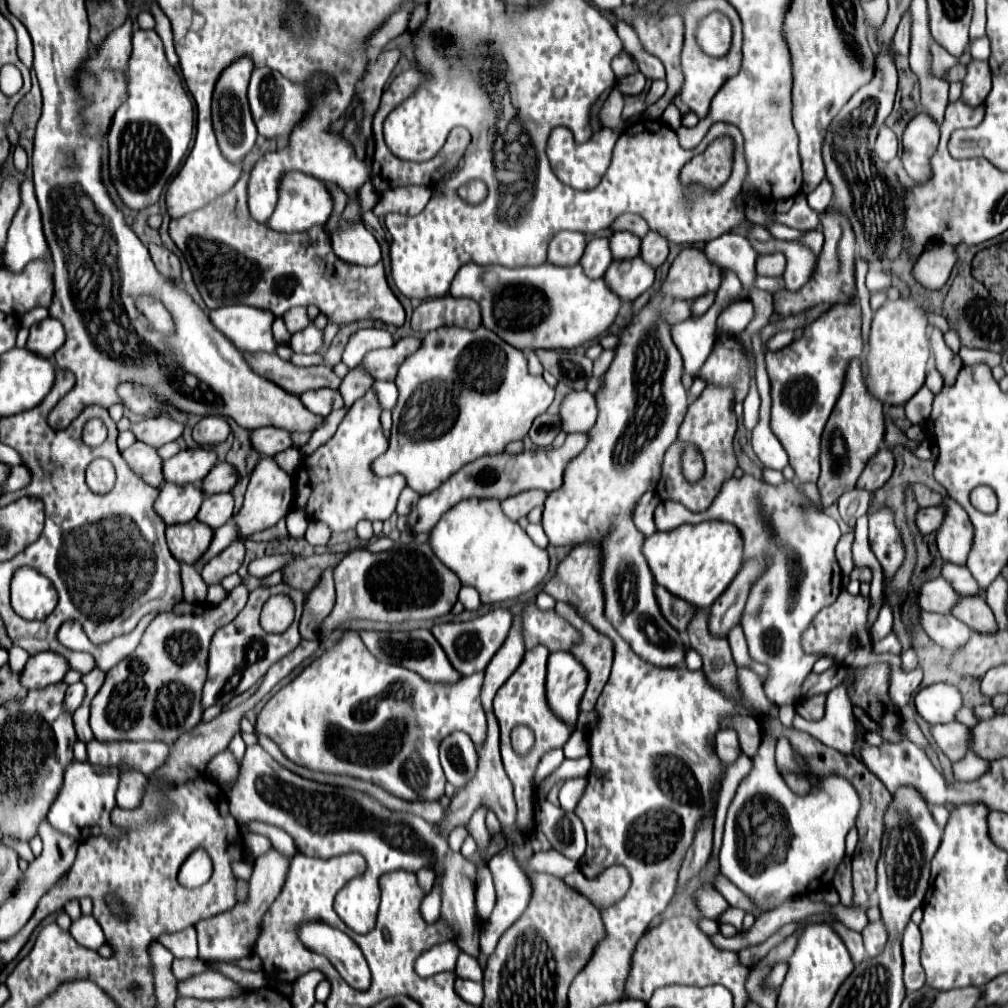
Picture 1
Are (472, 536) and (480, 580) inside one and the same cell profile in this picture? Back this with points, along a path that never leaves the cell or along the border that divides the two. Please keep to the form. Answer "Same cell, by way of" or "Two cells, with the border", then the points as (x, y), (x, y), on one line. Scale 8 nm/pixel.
Same cell, by way of (480, 557)

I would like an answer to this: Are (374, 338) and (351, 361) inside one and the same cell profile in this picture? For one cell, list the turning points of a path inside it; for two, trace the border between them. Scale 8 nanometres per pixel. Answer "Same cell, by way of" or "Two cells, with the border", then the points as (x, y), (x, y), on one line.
Same cell, by way of (361, 348)

